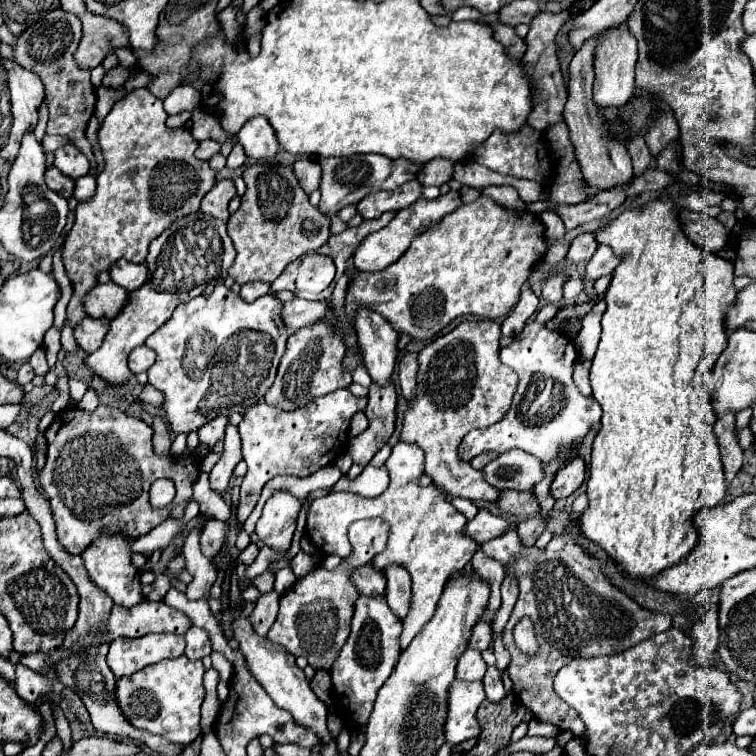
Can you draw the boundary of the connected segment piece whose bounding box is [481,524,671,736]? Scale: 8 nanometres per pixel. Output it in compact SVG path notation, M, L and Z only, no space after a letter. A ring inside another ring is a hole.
M567 524L563 534L553 536L547 548L525 548L515 530L505 532L493 540L481 544L485 556L501 562L503 568L519 582L519 600L513 614L503 630L503 644L511 654L511 664L507 668L513 682L513 692L517 698L539 718L559 726L561 730L571 728L573 734L583 736L581 720L577 712L565 704L553 692L553 678L561 666L565 666L573 656L607 656L619 654L649 636L655 636L671 626L671 618L659 612L649 612L641 608L633 598L629 598L621 588L615 588L611 580L601 570L601 560L579 544L581 532L575 524ZM529 616L535 622L537 638L541 644L539 656L527 656L517 652L513 644L513 626L519 618Z

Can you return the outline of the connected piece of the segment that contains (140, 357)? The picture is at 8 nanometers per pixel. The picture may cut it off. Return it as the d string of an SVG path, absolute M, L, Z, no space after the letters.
M139 346L135 348L131 354L129 354L129 368L133 374L139 374L139 372L147 372L153 364L155 364L155 358L157 354L147 348L147 346Z

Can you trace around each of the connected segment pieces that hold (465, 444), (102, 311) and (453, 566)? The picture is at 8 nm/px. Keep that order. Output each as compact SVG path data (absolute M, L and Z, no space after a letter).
M527 322L513 338L513 344L501 348L499 358L519 376L513 404L497 424L483 430L471 430L459 446L459 458L469 462L481 452L493 450L503 454L511 448L521 448L537 456L543 464L559 462L561 456L563 464L569 464L579 456L579 444L591 430L591 424L601 420L601 406L597 400L577 392L577 386L573 384L573 368L579 358L573 340L561 330L549 330L543 324Z
M115 282L109 284L97 284L93 288L93 292L89 292L83 298L85 304L85 312L91 318L115 318L127 304L129 300L129 292L121 286L117 286Z
M405 442L395 444L391 456L385 462L385 468L389 472L391 484L377 498L363 498L351 492L337 492L313 500L307 512L307 534L311 536L311 542L317 546L317 552L321 556L347 558L351 554L351 544L347 540L347 528L351 520L379 516L389 524L387 548L371 560L371 566L377 568L377 572L385 572L389 564L401 564L413 580L411 612L405 618L401 634L401 648L407 648L413 636L417 636L417 632L421 632L421 628L431 620L447 578L455 570L461 570L465 568L465 564L469 564L471 554L477 548L477 542L465 536L465 516L455 510L455 506L449 502L449 498L445 498L445 494L439 488L421 488L417 484L419 476L423 474L421 448Z

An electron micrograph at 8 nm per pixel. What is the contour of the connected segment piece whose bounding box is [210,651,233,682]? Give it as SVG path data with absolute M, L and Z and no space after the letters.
M214 651L211 653L210 657L212 660L212 667L219 672L220 679L222 681L229 682L233 676L233 667L231 663L224 655Z

